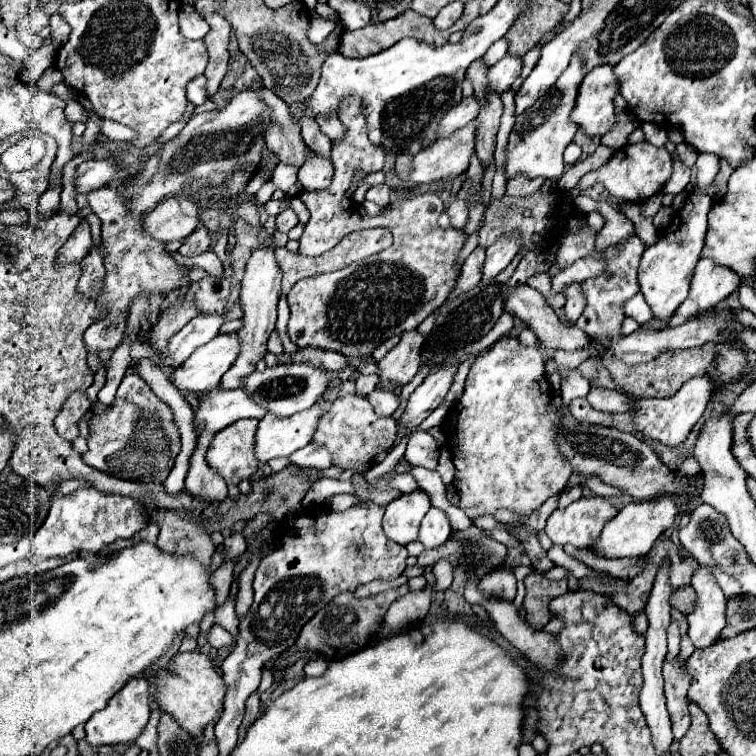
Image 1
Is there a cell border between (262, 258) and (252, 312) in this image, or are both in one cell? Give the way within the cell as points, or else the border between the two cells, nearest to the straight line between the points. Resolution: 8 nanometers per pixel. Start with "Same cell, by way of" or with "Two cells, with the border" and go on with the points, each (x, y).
Same cell, by way of (268, 284)

